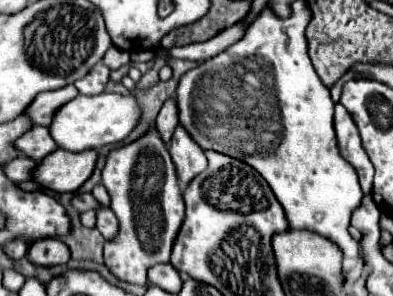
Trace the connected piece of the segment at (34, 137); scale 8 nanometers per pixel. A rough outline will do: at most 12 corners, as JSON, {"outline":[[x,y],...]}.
{"outline":[[33,126],[17,140],[17,148],[43,160],[59,146],[47,126]]}

